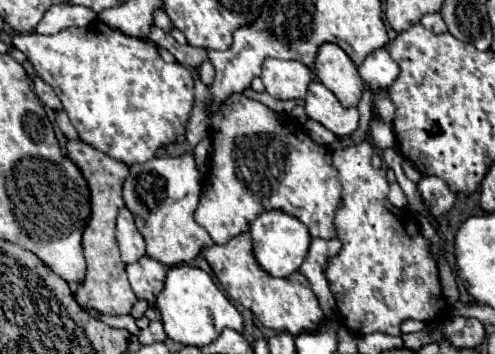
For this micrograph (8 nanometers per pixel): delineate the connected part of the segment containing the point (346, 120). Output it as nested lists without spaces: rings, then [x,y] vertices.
[[[312,80],[308,86],[306,114],[340,138],[358,128],[358,110],[354,106],[342,106],[340,100],[320,80]]]

